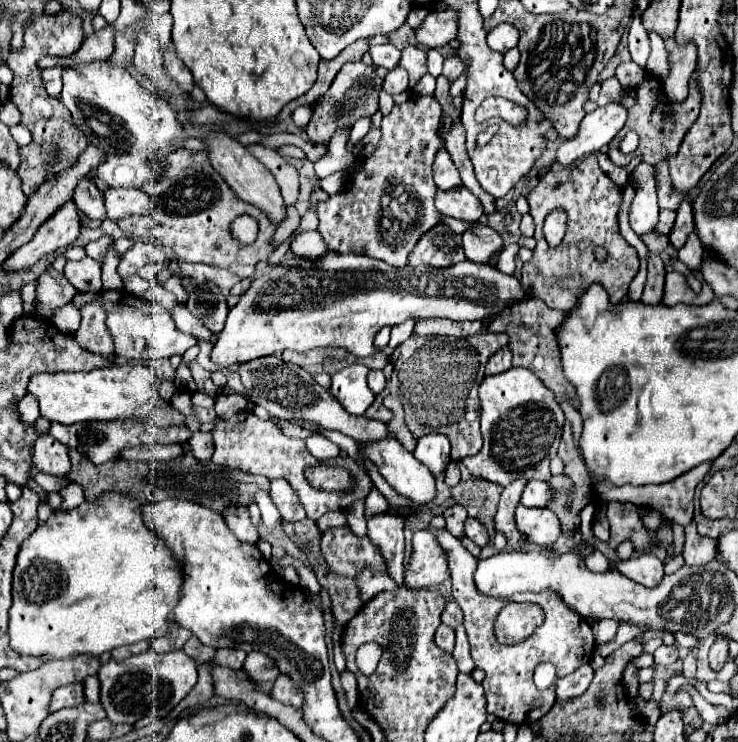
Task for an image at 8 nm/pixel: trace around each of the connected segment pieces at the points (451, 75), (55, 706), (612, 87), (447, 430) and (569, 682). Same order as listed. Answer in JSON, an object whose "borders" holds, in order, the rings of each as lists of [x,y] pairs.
{"borders":[[[[449,57],[445,59],[445,65],[443,65],[443,75],[449,79],[449,83],[453,83],[459,75],[463,73],[463,63],[461,63],[461,57]]],[[[73,683],[73,685],[63,685],[59,689],[55,689],[53,699],[51,699],[51,713],[59,711],[63,707],[75,707],[79,703],[85,701],[85,693],[83,693],[83,683]]],[[[614,76],[601,82],[598,106],[605,106],[612,102],[621,102],[623,96],[623,88],[618,79]]],[[[481,333],[465,339],[411,335],[403,345],[399,345],[399,349],[395,349],[395,355],[389,359],[389,365],[383,367],[387,387],[375,397],[375,401],[363,415],[389,423],[389,409],[385,409],[381,401],[389,393],[395,393],[403,401],[405,425],[409,427],[415,439],[429,433],[443,433],[451,441],[453,459],[475,455],[481,447],[477,389],[485,377],[487,359],[505,345],[507,337],[499,337],[493,333]]],[[[583,663],[579,669],[575,669],[571,675],[559,679],[557,687],[557,699],[571,699],[575,695],[581,695],[589,687],[593,679],[593,667],[591,663]]]]}

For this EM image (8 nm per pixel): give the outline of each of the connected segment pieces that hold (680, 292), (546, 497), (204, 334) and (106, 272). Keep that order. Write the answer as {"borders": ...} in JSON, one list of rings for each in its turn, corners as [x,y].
{"borders":[[[[671,271],[665,275],[665,289],[663,289],[663,305],[677,305],[677,303],[685,303],[685,305],[707,305],[715,299],[715,293],[711,291],[711,287],[707,283],[703,283],[703,289],[699,293],[695,293],[687,283],[685,277],[677,271]]],[[[529,481],[523,497],[521,497],[521,505],[525,507],[545,507],[551,501],[551,491],[549,485],[545,481]]],[[[183,305],[173,307],[173,309],[171,309],[171,315],[173,315],[175,325],[177,325],[181,331],[191,333],[193,337],[201,337],[203,341],[213,343],[213,339],[211,339],[211,331],[207,331],[203,325],[199,325],[197,319],[195,319],[195,317],[193,317],[193,315],[183,307]]],[[[111,247],[103,263],[103,289],[123,289],[123,279],[117,273],[117,265],[119,265],[119,257],[115,249]]]]}

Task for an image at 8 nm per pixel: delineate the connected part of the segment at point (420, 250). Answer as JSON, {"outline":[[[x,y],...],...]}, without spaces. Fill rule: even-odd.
{"outline":[[[439,225],[427,231],[423,239],[415,245],[415,251],[411,253],[409,265],[431,265],[431,267],[451,267],[459,261],[465,261],[461,235],[453,233],[449,225]]]}

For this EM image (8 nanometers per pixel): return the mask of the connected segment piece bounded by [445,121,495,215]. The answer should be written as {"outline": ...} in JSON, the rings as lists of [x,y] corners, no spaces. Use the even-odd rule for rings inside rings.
{"outline":[[[455,121],[451,125],[451,131],[447,133],[447,139],[445,139],[445,149],[451,155],[455,167],[459,169],[459,173],[461,173],[463,185],[473,195],[477,195],[481,199],[481,203],[485,207],[485,213],[487,215],[493,215],[495,213],[495,199],[491,195],[487,195],[487,191],[483,191],[483,187],[479,187],[479,181],[475,179],[475,173],[473,173],[473,167],[471,167],[469,155],[465,151],[465,127],[463,127],[461,121]]]}

